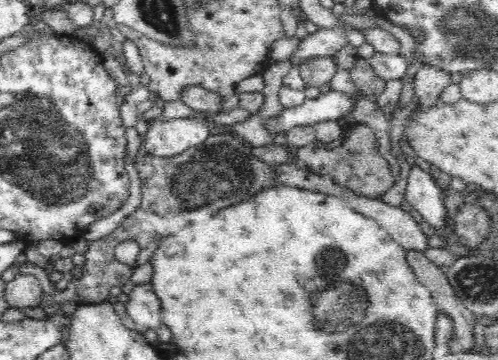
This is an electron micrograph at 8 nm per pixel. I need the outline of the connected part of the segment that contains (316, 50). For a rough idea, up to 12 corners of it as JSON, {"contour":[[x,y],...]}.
{"contour":[[318,29],[301,39],[289,64],[331,58],[348,44],[346,30]]}

